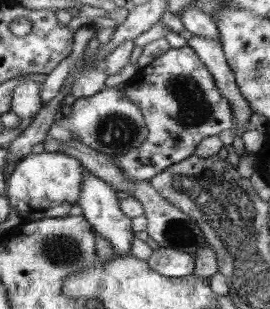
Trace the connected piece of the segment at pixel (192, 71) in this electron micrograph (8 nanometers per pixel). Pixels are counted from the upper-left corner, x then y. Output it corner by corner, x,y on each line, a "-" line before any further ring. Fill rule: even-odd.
188,46
183,48
170,48
163,56
155,58
148,66
142,67
139,72
131,78
128,85
125,85
125,95
128,98
131,98
142,110
142,114
145,118
146,126
148,127
149,133
146,137
146,140
142,143
142,146
138,148
131,148
126,154
121,154
120,156
109,156
116,164
127,174
129,179
139,180
139,181
149,181
153,176
156,176
159,172
162,172
165,168
168,168
171,164
176,164
189,156
194,155
197,144
205,139
207,136
214,136
220,134
222,130
228,130
228,128
233,128
234,126
234,117
233,117
233,108
230,104
230,101
222,96
212,73
206,68
206,65
198,58
196,52

